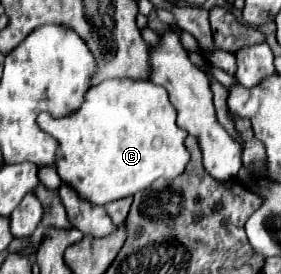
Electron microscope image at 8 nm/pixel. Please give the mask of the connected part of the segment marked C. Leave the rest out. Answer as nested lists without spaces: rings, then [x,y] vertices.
[[[102,81],[86,91],[86,101],[74,115],[54,119],[48,113],[40,113],[38,125],[58,141],[54,167],[60,181],[94,205],[136,195],[160,177],[174,179],[182,175],[190,161],[184,145],[188,133],[176,125],[176,109],[166,89],[152,81]]]

